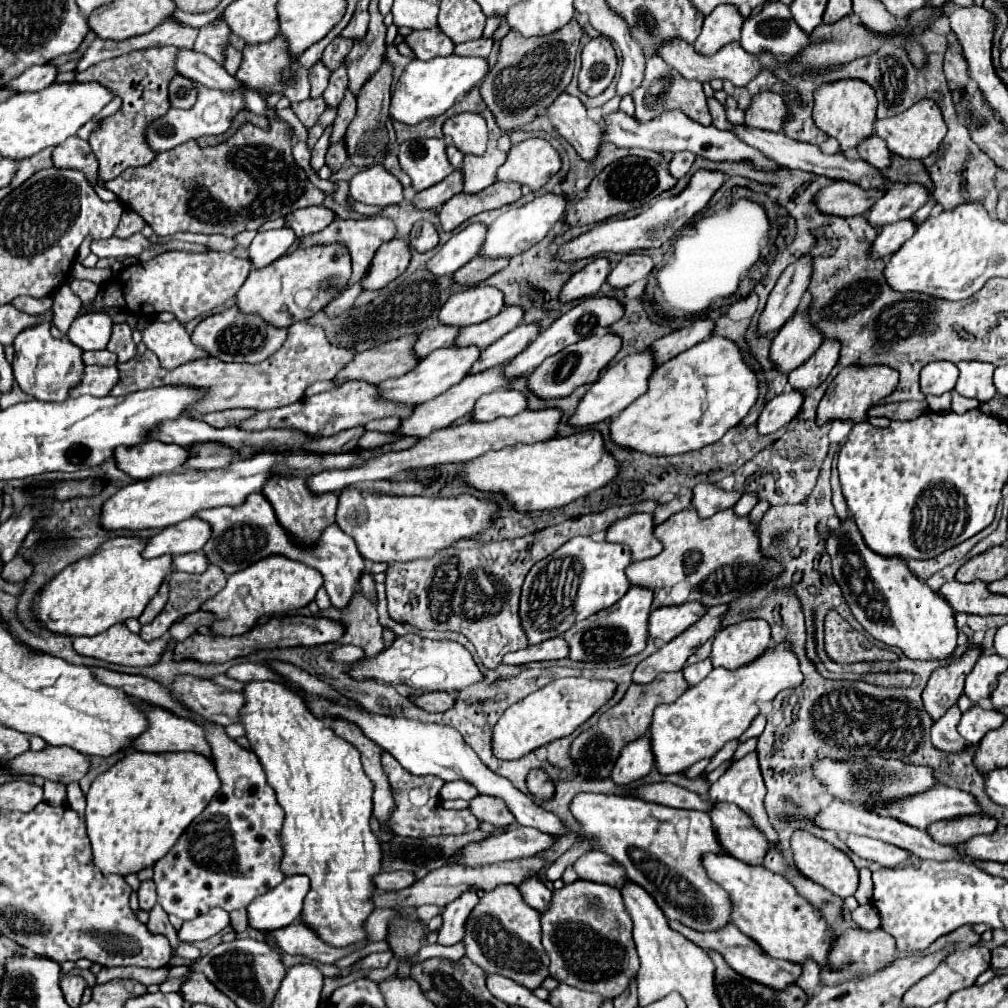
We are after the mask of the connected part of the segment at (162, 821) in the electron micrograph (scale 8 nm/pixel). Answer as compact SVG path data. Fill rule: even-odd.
M127 751L123 759L119 759L111 769L101 773L87 793L87 809L85 823L87 835L93 847L93 861L103 873L129 875L139 869L153 865L159 861L179 839L185 827L207 807L211 797L219 791L221 779L215 771L215 763L211 757L197 755L193 751L183 753L141 753Z

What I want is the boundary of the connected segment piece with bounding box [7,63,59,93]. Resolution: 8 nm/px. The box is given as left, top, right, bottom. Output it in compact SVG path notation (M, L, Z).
M53 63L47 65L35 65L31 69L27 69L25 73L21 73L17 79L13 79L7 87L23 93L23 91L39 91L47 85L51 85L59 75L59 67Z

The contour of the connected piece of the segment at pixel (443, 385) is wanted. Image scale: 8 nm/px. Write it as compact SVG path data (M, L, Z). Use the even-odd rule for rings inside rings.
M475 345L469 347L447 347L447 349L437 349L431 355L423 357L419 361L419 367L415 367L415 371L409 371L407 375L399 377L399 379L387 379L381 383L381 395L385 399L391 401L401 401L407 405L421 405L429 399L435 399L437 395L445 393L447 389L451 389L453 385L457 385L463 377L467 377L475 365L475 361L479 359L481 349Z

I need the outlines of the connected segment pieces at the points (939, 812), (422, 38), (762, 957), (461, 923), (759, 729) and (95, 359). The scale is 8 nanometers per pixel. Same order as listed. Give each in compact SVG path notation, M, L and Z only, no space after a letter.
M937 785L931 791L889 803L887 807L875 807L873 811L885 817L895 817L911 827L925 829L929 823L935 823L941 819L953 819L961 815L979 815L981 807L975 795L961 789Z
M439 27L413 31L405 41L413 49L417 59L423 59L423 61L439 57L439 55L451 55L455 47L453 41Z
M727 923L725 927L717 929L717 931L695 931L689 929L689 939L699 945L701 949L713 949L723 953L723 957L727 959L727 963L739 971L739 975L747 977L747 979L757 979L759 983L767 985L767 987L787 987L787 983L795 983L797 977L801 975L801 965L795 965L791 961L783 961L783 959L775 959L771 955L767 955L755 941L751 941L747 935L743 935L733 923Z
M467 887L467 891L463 891L455 901L451 901L445 911L443 911L443 927L439 931L439 945L455 945L463 939L465 933L465 919L471 913L471 909L475 907L475 903L479 901L477 897L477 889L475 887Z
M761 713L759 717L755 717L755 721L749 725L749 729L739 737L739 741L745 741L745 739L749 739L749 737L759 737L759 735L763 733L765 725L767 725L767 719L765 719L765 715Z
M103 349L103 351L85 351L83 355L85 365L115 365L117 363L117 355Z

